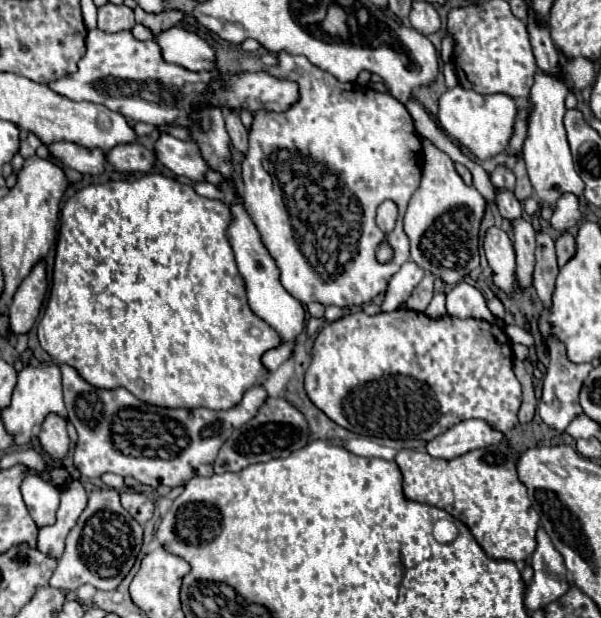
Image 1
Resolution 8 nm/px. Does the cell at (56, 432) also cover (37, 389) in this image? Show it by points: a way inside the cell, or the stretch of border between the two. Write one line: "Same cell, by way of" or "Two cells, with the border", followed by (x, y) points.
Two cells, with the border (36, 440), (41, 425), (49, 413), (59, 414), (67, 420)

